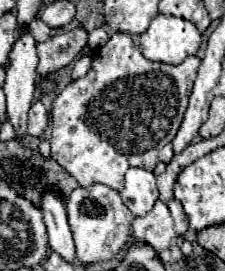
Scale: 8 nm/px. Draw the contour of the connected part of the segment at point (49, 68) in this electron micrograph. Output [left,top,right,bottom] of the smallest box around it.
[38,27,88,77]

